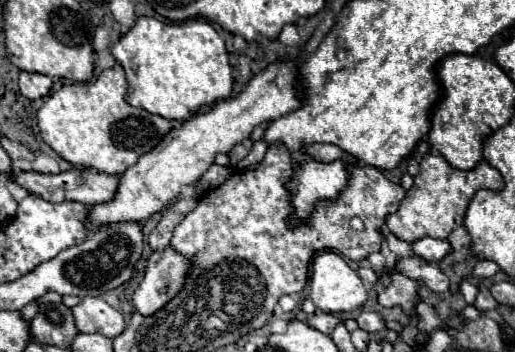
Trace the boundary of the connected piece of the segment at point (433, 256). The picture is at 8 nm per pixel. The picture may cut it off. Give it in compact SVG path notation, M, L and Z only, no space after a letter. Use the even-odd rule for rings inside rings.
M424 237L416 243L412 243L412 251L416 257L420 257L424 261L440 261L450 253L450 243L432 239L432 237Z

